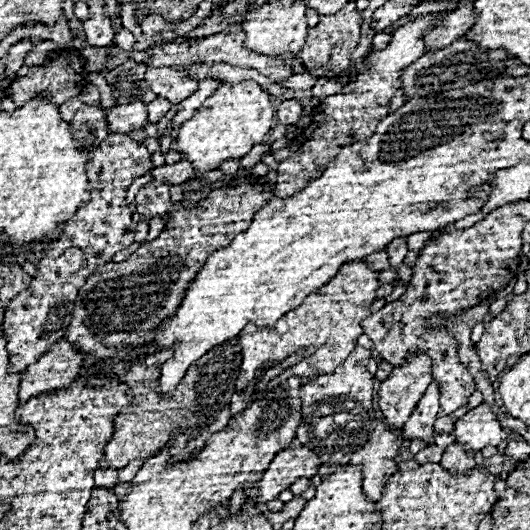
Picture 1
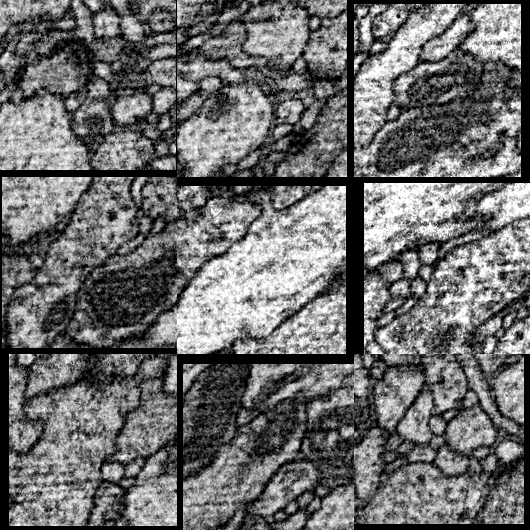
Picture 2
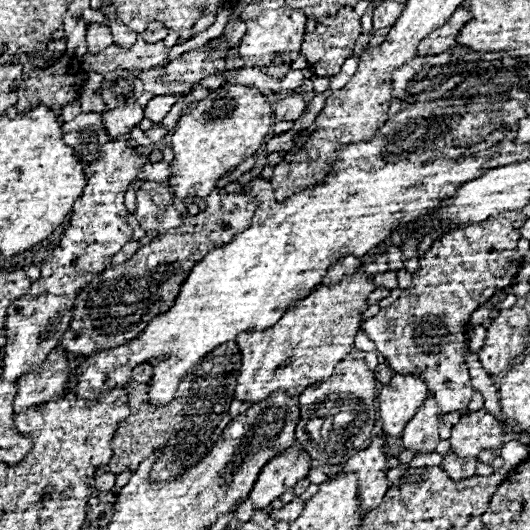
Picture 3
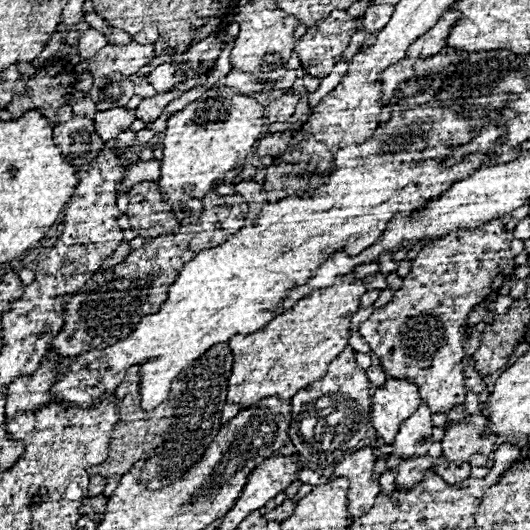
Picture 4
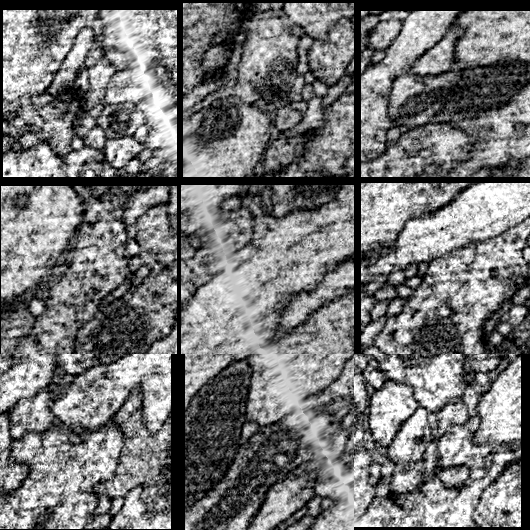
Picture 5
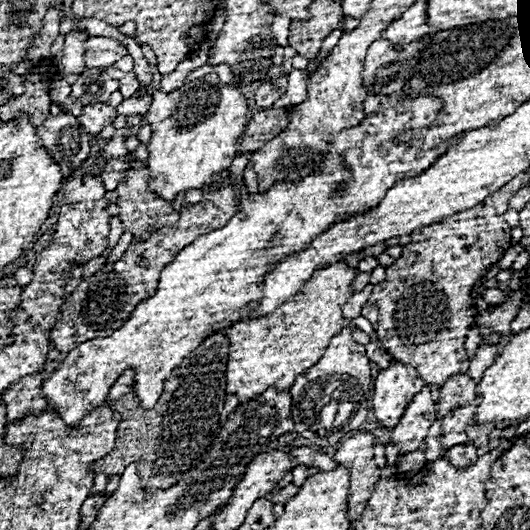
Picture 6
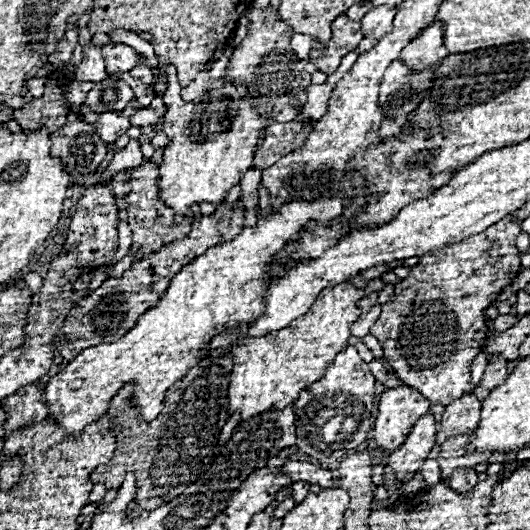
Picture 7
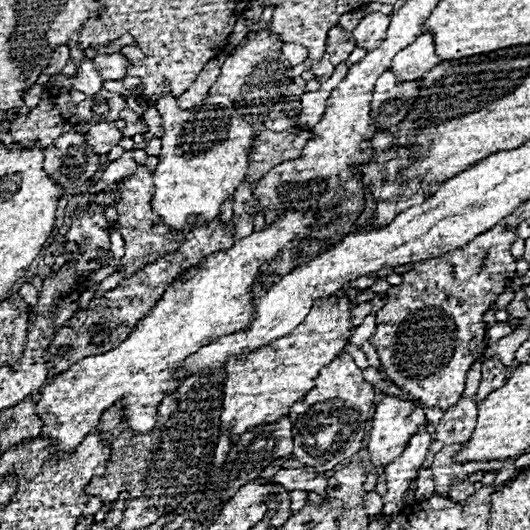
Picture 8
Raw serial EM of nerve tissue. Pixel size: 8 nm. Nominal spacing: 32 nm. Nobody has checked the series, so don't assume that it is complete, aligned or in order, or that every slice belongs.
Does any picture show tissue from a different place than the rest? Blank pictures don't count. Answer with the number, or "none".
none

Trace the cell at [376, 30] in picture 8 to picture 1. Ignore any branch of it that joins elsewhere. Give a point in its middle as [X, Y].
[382, 19]

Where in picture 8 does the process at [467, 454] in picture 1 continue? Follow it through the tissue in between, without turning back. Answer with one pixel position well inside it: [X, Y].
[460, 491]

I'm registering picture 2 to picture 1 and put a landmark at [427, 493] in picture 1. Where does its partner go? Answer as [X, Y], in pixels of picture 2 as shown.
[419, 491]

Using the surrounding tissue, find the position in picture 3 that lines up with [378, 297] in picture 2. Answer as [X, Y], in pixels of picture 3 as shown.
[364, 288]

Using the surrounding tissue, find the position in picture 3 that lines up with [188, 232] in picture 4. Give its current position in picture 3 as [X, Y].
[195, 231]

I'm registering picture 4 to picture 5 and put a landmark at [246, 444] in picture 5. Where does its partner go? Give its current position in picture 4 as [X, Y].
[226, 428]

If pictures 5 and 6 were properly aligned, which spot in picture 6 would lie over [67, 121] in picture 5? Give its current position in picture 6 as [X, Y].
[44, 87]

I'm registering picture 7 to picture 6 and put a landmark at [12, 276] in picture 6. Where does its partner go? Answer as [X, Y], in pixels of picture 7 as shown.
[22, 279]

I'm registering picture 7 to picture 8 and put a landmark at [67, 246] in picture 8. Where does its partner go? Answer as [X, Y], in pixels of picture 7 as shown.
[72, 236]

